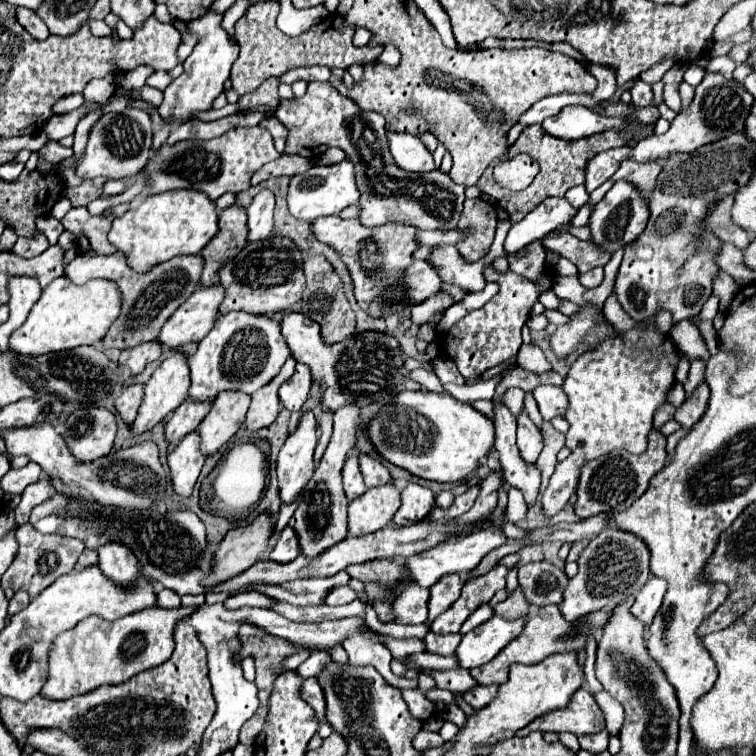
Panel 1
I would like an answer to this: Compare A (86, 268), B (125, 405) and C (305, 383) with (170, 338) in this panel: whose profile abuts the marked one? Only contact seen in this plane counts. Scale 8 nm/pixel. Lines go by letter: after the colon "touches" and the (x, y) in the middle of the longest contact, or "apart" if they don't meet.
A: touches (175, 311)
B: apart
C: apart

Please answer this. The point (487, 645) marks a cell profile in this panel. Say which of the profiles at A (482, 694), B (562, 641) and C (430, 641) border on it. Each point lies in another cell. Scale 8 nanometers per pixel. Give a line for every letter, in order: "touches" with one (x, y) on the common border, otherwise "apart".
A: apart
B: touches (508, 642)
C: touches (458, 646)

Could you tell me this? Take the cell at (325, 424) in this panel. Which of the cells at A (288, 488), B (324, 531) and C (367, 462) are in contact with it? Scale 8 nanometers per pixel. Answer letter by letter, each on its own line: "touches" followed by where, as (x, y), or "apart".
A: touches (317, 441)
B: touches (329, 439)
C: apart

